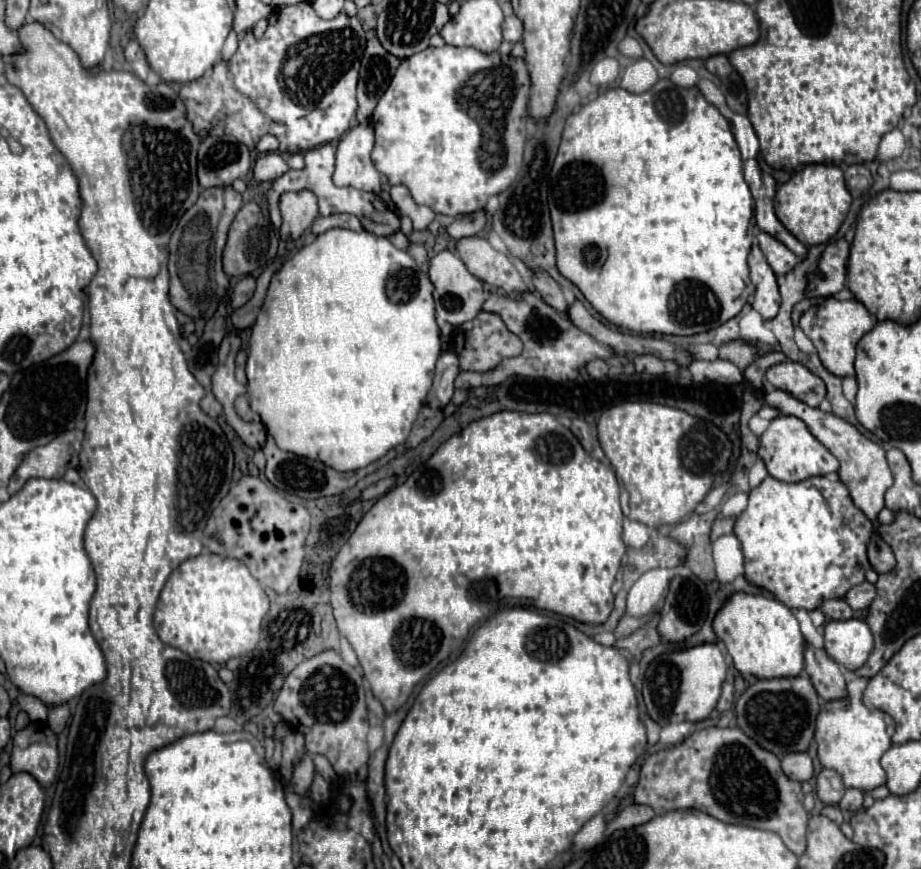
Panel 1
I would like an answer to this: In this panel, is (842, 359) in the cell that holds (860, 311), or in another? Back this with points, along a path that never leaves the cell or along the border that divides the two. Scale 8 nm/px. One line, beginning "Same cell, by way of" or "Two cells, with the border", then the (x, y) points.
Same cell, by way of (838, 340), (846, 359)

